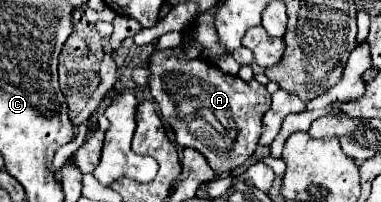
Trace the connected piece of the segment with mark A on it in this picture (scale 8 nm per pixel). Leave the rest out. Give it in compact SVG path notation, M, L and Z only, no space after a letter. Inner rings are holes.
M181 47L175 49L155 49L149 55L149 69L151 69L151 79L149 79L149 89L151 95L155 97L159 111L163 119L171 125L175 131L177 143L183 147L197 149L203 153L213 169L219 169L219 173L231 173L235 167L243 165L255 151L259 137L263 133L263 115L271 107L271 95L267 93L267 87L261 85L259 81L251 79L243 81L237 75L223 73L219 67L205 63L201 59L187 59Z

